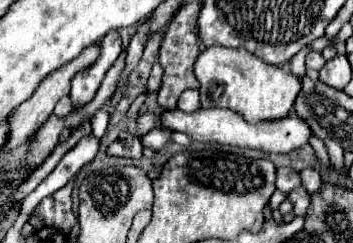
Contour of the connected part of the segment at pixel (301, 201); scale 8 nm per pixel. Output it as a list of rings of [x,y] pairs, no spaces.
[[[299,186],[299,188],[295,188],[295,190],[289,192],[288,199],[293,202],[293,212],[295,212],[297,216],[305,216],[305,212],[307,212],[307,208],[309,208],[309,204],[311,204],[309,192],[307,192],[303,186]]]

